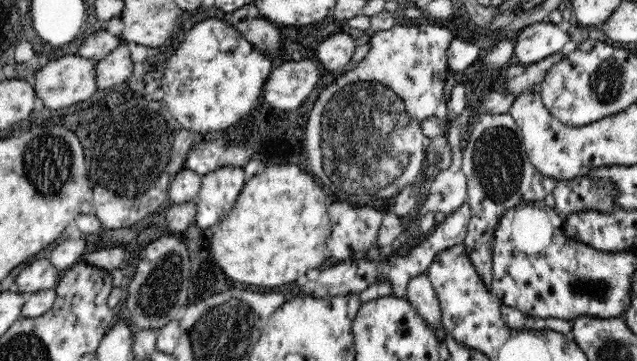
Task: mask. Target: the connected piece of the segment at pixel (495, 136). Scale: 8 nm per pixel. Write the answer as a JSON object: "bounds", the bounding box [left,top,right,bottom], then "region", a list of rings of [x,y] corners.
{"bounds":[463,113,558,288],"region":[[[482,113],[472,124],[470,138],[463,153],[463,173],[467,180],[467,199],[471,206],[471,217],[467,226],[464,251],[468,261],[474,265],[482,283],[491,288],[492,246],[494,230],[500,214],[510,206],[528,201],[542,201],[553,194],[558,180],[539,172],[528,159],[522,143],[521,132],[511,114]]]}

